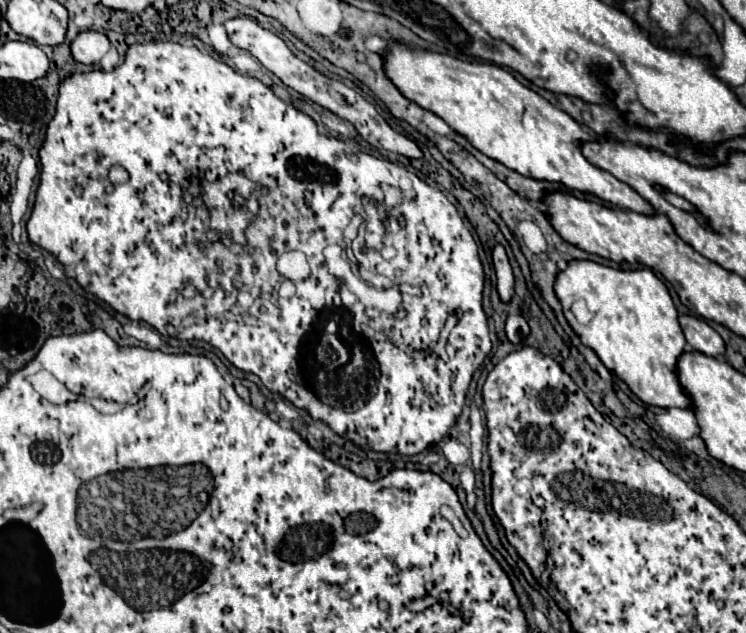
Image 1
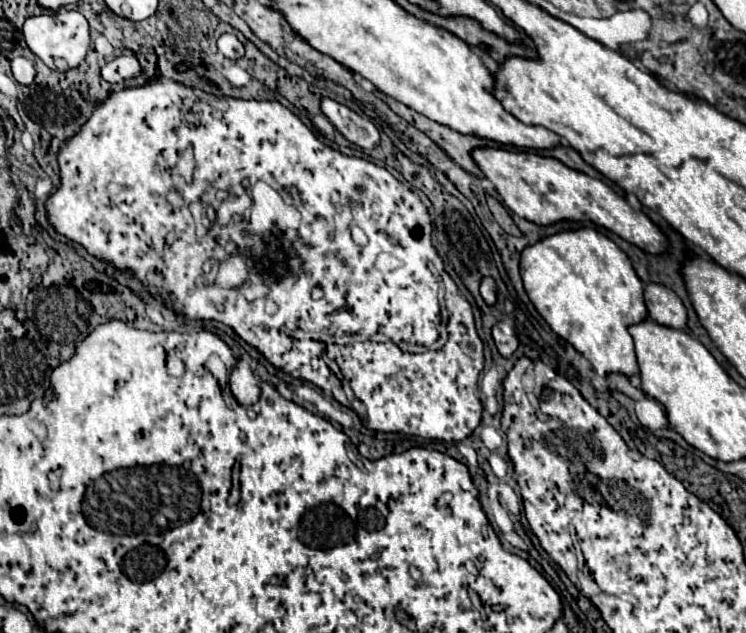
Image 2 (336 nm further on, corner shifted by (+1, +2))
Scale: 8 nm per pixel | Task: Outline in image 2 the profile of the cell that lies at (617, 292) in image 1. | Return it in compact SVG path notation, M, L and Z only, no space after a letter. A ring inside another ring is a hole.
M587 226L557 232L527 246L521 252L519 268L535 310L555 334L593 364L597 374L639 374L627 326L647 316L643 282L637 278L627 254L613 240Z

